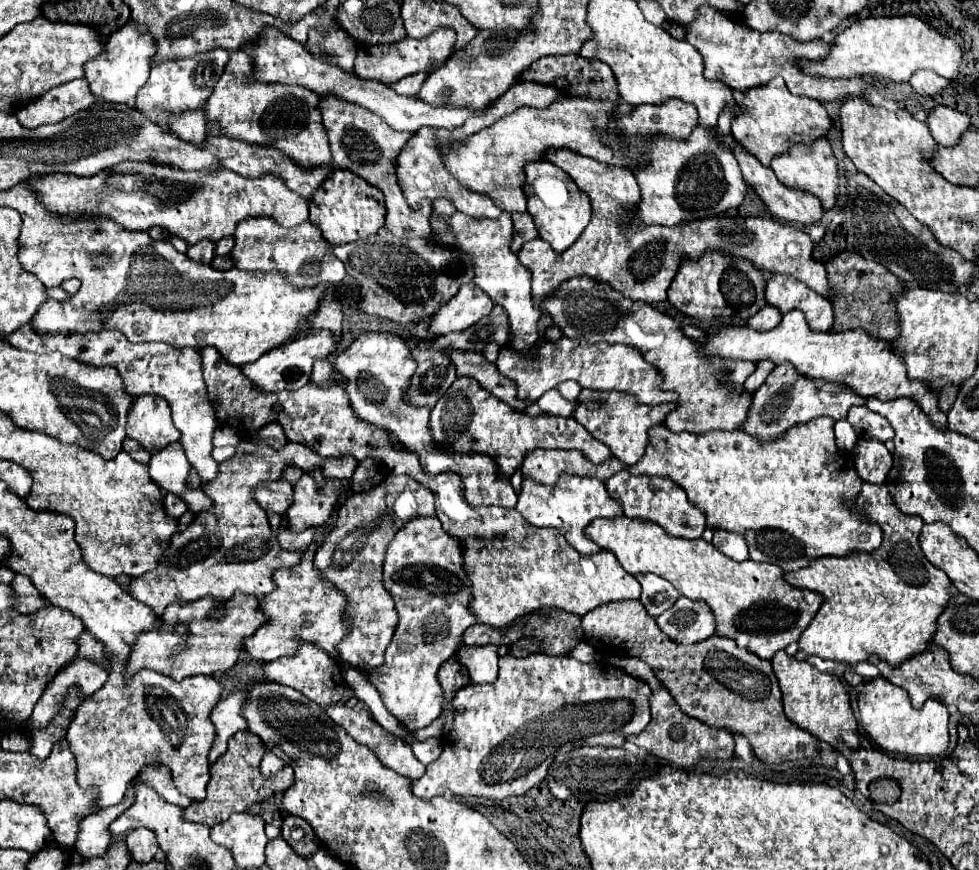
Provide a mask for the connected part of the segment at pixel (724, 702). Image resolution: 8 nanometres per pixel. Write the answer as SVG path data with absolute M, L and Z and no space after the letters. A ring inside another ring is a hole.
M639 600L631 602L611 602L603 604L583 616L583 630L585 630L585 642L589 642L595 650L605 652L605 654L619 654L619 656L637 656L643 662L647 662L653 670L655 676L671 690L671 696L679 704L679 708L687 716L695 716L703 720L709 726L719 726L719 728L729 728L731 732L743 734L757 758L777 764L785 760L799 760L799 758L811 758L817 756L817 748L813 744L813 736L799 726L795 726L791 720L787 720L781 704L781 690L777 684L777 678L773 674L771 662L763 660L755 654L751 654L745 648L739 648L731 638L721 638L721 636L711 636L705 642L699 644L689 644L681 646L673 640L669 640L655 624L655 618L651 618L643 604Z

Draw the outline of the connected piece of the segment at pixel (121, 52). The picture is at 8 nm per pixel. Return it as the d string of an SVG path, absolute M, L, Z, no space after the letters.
M127 22L123 28L119 28L107 44L103 46L103 52L97 54L91 62L85 66L85 80L91 86L91 92L99 96L105 102L117 102L117 104L131 104L149 78L149 62L155 54L155 44L149 34L139 34L139 28L135 22Z

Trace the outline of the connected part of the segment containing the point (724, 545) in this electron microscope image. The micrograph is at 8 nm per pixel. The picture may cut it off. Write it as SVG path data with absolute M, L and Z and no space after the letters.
M715 530L711 544L713 544L717 550L721 550L725 556L733 558L733 560L747 560L747 558L749 558L745 540L743 540L741 536L737 536L737 534L733 534L733 532Z

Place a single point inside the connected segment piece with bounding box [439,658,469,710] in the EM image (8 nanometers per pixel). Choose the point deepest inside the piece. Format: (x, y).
(452, 675)

